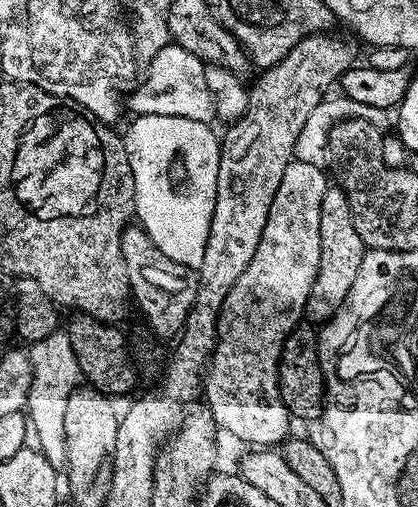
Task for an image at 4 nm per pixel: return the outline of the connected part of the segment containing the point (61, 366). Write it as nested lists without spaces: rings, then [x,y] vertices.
[[[66,330],[54,331],[49,337],[30,344],[29,354],[33,365],[33,385],[29,393],[27,411],[33,433],[39,437],[38,450],[59,473],[66,468],[65,453],[65,407],[69,405],[69,397],[81,383],[77,357],[73,357],[73,345],[69,345]]]

